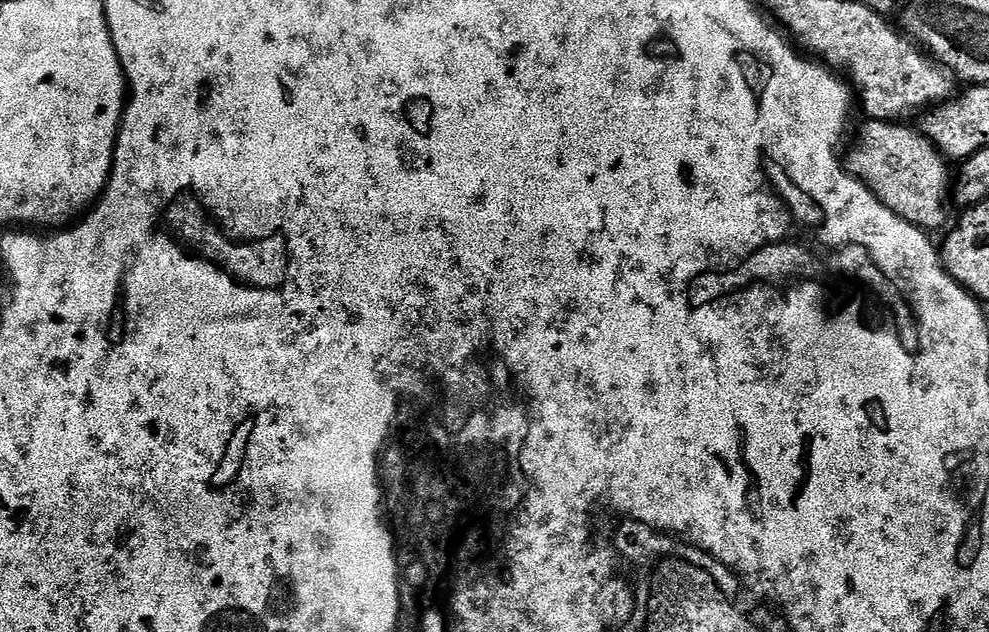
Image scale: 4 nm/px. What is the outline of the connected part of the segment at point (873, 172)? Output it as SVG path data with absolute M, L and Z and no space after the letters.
M868 120L864 122L864 125L860 128L860 137L856 140L856 145L852 148L852 153L849 154L848 160L846 156L846 167L853 176L857 176L860 181L872 189L872 193L882 201L883 204L890 210L894 210L894 214L898 214L898 218L902 218L906 222L911 224L917 224L922 229L933 230L932 228L941 228L941 230L947 229L950 224L948 220L948 208L947 204L950 204L950 180L948 184L948 167L950 167L949 161L938 151L932 143L925 138L924 133L917 130L915 127L907 128L907 123L904 122L889 122L887 120Z

